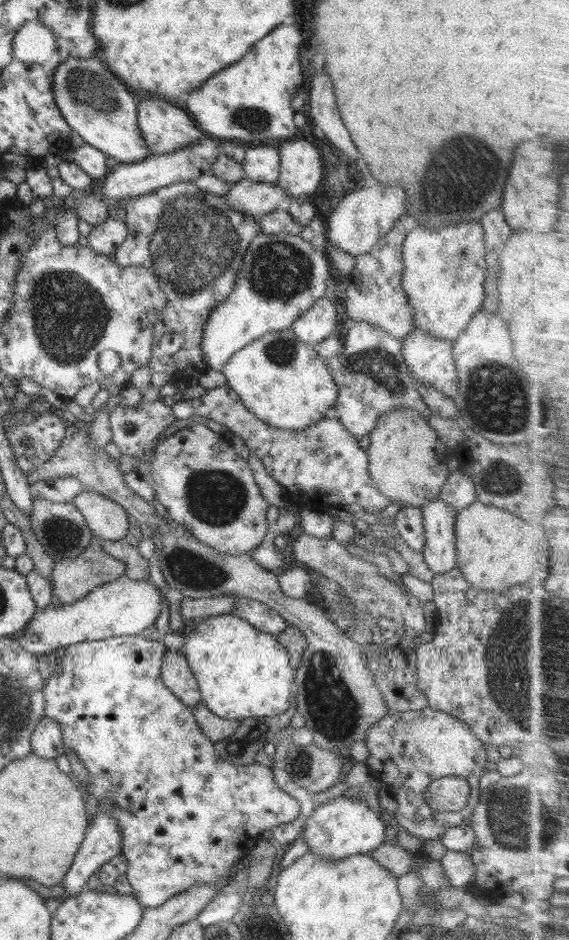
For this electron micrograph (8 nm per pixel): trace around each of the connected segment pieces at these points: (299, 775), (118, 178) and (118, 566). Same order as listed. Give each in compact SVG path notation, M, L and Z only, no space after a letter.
M313 742L293 744L282 765L298 786L315 795L341 782L347 757L341 752L320 748Z
M206 135L206 138L176 151L151 154L148 158L140 160L140 162L119 162L105 177L106 182L104 182L102 190L92 194L97 198L101 198L101 200L103 200L102 195L104 195L107 199L122 202L126 199L141 196L144 193L150 194L158 188L168 187L175 183L189 182L200 176L212 174L212 164L218 160L221 153L221 140Z
M91 540L90 544L85 546L76 557L55 562L54 570L52 570L52 592L63 604L72 604L72 602L82 600L88 593L105 582L124 576L125 572L126 563L124 561L112 557L102 549L102 544Z

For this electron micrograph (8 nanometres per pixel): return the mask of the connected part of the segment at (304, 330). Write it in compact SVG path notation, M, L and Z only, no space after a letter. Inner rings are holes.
M324 296L316 300L315 304L296 320L291 329L300 341L313 346L322 339L337 334L339 326L336 306Z

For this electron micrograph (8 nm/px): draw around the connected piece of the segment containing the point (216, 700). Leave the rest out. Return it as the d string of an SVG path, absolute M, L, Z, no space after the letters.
M227 613L202 620L187 632L181 651L198 682L203 695L201 702L220 718L241 721L246 718L272 717L289 710L296 685L287 649L276 636L256 629L244 617Z

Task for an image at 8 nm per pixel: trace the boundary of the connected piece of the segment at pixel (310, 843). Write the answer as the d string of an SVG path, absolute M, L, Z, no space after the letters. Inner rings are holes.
M338 796L335 800L332 798L329 802L315 805L306 819L302 836L308 851L316 854L317 858L344 859L350 855L370 854L384 843L386 821L376 809L370 807L368 801Z

